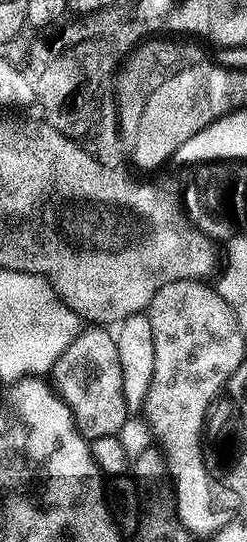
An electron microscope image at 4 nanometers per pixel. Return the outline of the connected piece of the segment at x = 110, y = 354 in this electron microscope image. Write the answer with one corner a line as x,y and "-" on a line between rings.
83,328
78,336
61,352
49,372
53,389
75,416
75,426
90,440
113,436
129,421
125,392
121,388
121,360
117,360
114,333
107,328

